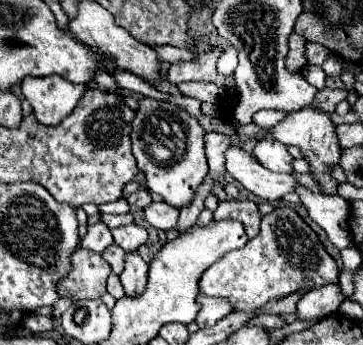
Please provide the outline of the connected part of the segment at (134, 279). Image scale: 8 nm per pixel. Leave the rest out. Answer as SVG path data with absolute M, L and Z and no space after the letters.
M127 252L125 254L125 270L119 276L123 282L125 294L127 296L141 294L147 286L147 276L149 276L149 264L137 252Z

